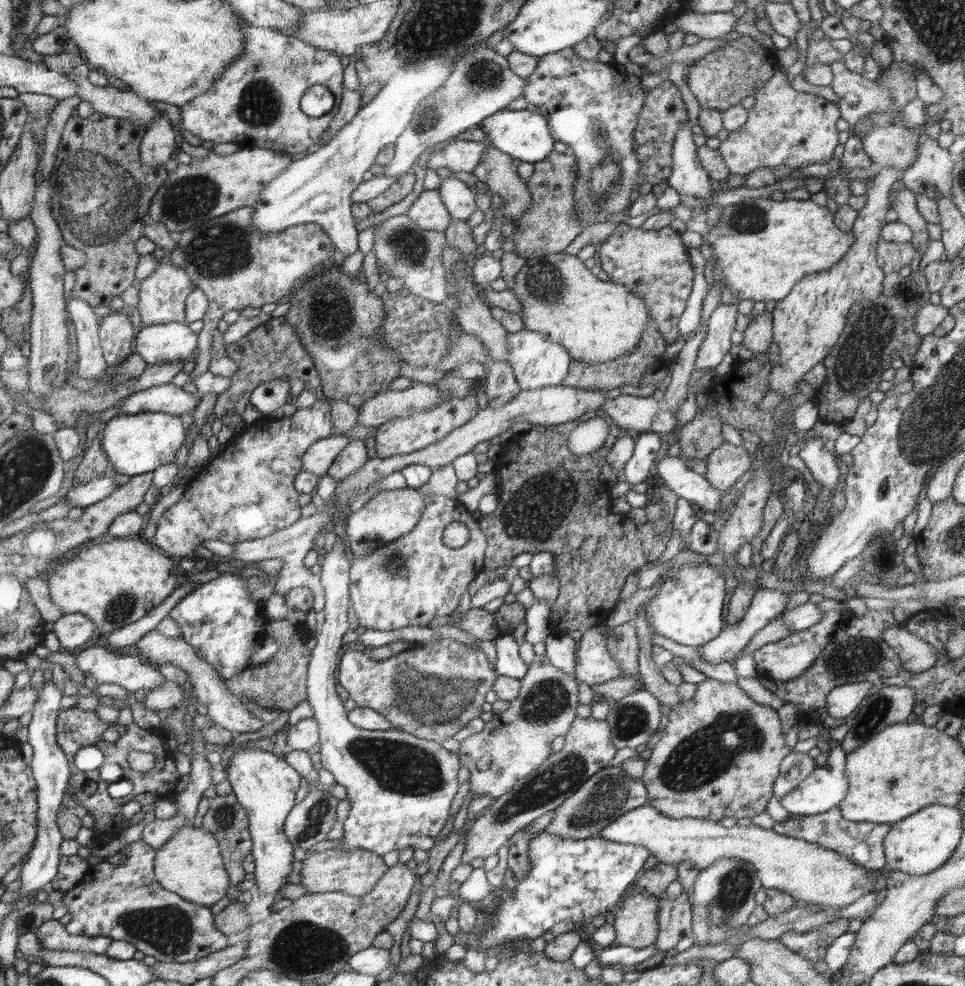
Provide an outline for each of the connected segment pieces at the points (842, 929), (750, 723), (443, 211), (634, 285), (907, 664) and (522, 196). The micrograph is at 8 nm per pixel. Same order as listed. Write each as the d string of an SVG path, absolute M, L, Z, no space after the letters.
M840 916L832 922L814 928L814 930L806 930L806 932L784 931L778 940L814 964L817 961L823 961L827 948L839 936L848 931L849 921L849 919Z
M707 678L697 684L695 696L671 707L660 741L648 752L642 782L649 791L649 804L669 818L706 818L720 823L724 817L736 820L764 813L773 797L773 785L788 746L782 736L778 712L756 702L738 684Z
M437 190L423 191L410 206L407 218L419 228L445 233L451 224L451 215Z
M629 222L620 223L617 230L606 241L602 242L596 258L600 259L602 271L608 273L611 282L628 287L630 291L638 295L638 298L642 298L646 302L650 321L658 328L667 342L674 343L681 335L681 314L686 310L696 279L693 264L689 262L689 251L682 244L680 234L669 227L648 231L632 228Z
M890 626L884 630L882 639L896 650L902 660L902 668L907 672L919 674L928 671L938 662L938 649L908 632L904 626Z
M487 140L485 143L484 157L473 174L489 186L492 194L500 195L506 201L503 221L517 225L517 220L531 206L527 183L516 172L512 156L498 150Z

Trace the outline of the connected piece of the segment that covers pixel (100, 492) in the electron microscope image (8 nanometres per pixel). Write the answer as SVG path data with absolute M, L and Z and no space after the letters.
M109 475L103 478L94 478L83 484L73 483L63 500L74 507L84 508L90 505L96 505L97 502L104 501L106 497L117 489L118 484Z

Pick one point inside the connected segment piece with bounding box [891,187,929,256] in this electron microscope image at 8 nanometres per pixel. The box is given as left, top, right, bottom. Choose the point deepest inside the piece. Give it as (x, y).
(904, 203)

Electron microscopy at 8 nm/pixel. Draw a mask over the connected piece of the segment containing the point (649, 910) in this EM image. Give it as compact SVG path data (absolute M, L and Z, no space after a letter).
M634 891L628 895L626 902L622 902L622 906L615 911L614 945L636 950L653 945L661 932L661 924L658 923L658 903L658 897L645 891Z

